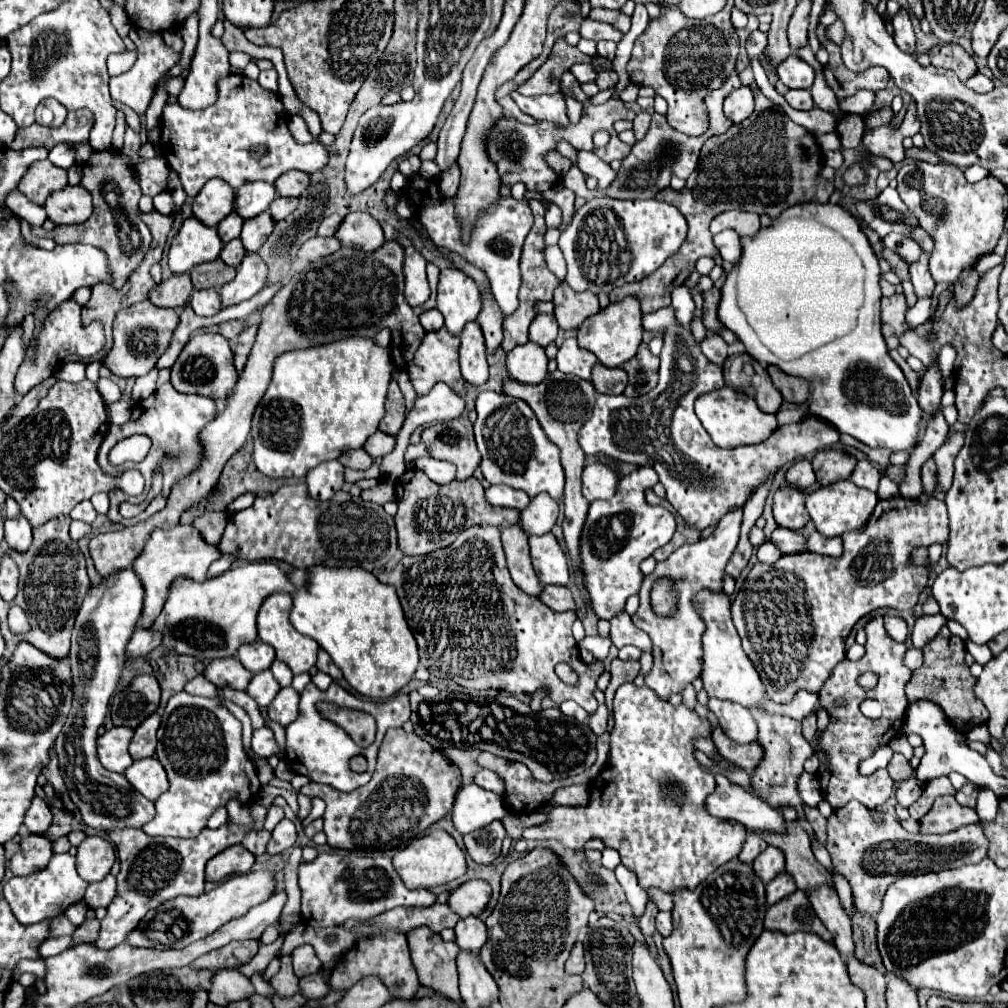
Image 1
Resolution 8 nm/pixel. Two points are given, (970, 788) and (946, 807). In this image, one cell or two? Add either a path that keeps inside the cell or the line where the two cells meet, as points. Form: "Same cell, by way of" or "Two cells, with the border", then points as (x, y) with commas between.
Two cells, with the border (954, 796), (958, 804), (960, 804), (960, 806), (976, 809)

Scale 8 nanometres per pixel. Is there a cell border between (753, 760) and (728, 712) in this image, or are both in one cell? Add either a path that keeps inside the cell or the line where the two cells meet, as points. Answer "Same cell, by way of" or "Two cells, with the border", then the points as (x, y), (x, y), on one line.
Two cells, with the border (718, 727), (721, 727), (721, 730), (723, 730), (723, 732), (733, 742), (742, 745), (757, 742)

